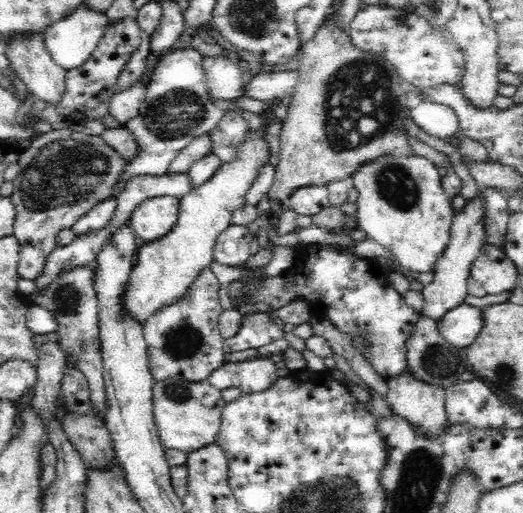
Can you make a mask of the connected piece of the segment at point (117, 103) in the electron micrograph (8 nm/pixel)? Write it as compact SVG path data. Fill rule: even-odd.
M138 81L132 87L126 87L109 99L109 115L112 116L119 125L126 125L130 119L134 119L139 113L139 109L145 100L147 84Z

